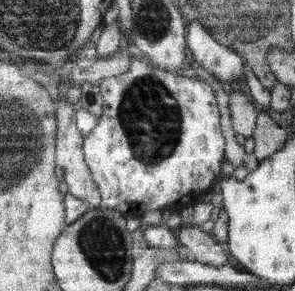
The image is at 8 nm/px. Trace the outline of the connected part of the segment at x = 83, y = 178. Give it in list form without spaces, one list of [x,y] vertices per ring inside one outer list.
[[[66,98],[57,100],[57,165],[69,194],[78,200],[87,201],[95,208],[102,207],[103,197],[92,179],[91,167],[85,160],[85,137],[76,125],[76,109],[72,105],[66,102]]]

